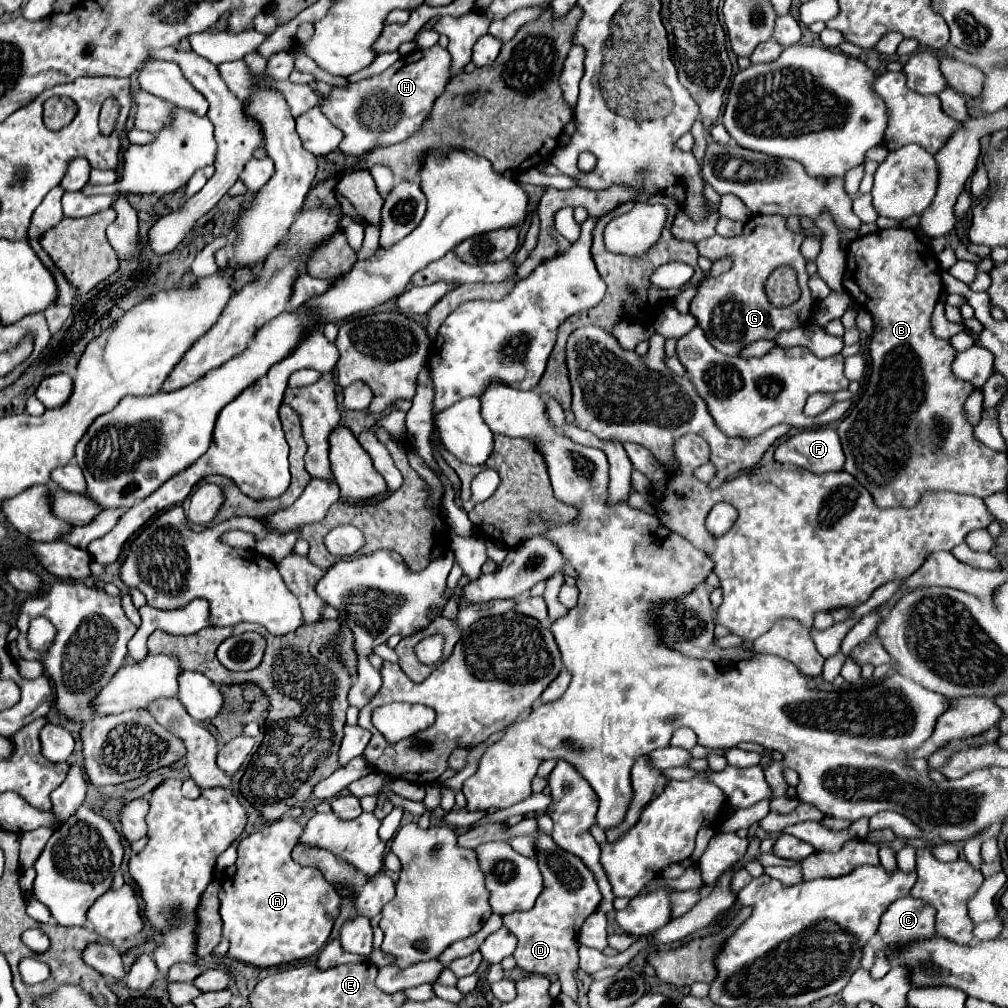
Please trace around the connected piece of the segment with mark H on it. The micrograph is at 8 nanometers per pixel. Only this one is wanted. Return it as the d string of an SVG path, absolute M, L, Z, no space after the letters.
M433 45L401 57L379 75L349 83L347 87L331 87L319 107L321 113L345 133L339 149L347 155L363 155L411 137L423 125L423 119L427 119L435 99L443 93L449 81L449 63L447 49Z

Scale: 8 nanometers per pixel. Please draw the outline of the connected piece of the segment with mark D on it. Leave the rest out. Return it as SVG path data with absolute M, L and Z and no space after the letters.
M541 829L535 833L535 855L537 865L543 875L543 893L539 895L537 903L529 911L515 911L507 917L503 917L503 925L517 935L519 945L513 953L517 967L557 977L561 981L561 991L569 995L577 1003L577 981L575 981L575 969L577 969L577 949L575 939L579 937L579 931L583 927L583 921L597 911L597 905L601 901L599 885L595 883L593 871L581 863L579 857L563 851L557 847L557 843L545 835Z

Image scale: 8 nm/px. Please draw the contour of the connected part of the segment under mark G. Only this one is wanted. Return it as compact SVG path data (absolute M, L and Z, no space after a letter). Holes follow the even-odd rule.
M755 215L745 223L743 233L737 237L727 239L713 235L705 241L705 247L697 243L699 255L707 257L709 261L723 257L733 259L731 269L719 277L707 277L701 283L695 299L689 303L689 313L695 315L697 325L705 331L705 337L717 351L737 357L749 343L757 339L775 339L781 331L805 327L811 323L815 301L807 287L809 275L805 271L805 259L799 251L803 237L805 235L801 233L791 233L785 227L785 219L781 215ZM783 265L789 265L797 271L801 297L789 307L775 307L767 299L765 281L777 267Z

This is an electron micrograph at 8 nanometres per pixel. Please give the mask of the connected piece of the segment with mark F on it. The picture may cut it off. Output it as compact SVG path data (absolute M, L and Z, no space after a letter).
M833 427L807 429L789 437L774 453L778 463L791 463L811 473L827 473L843 469L843 449Z

